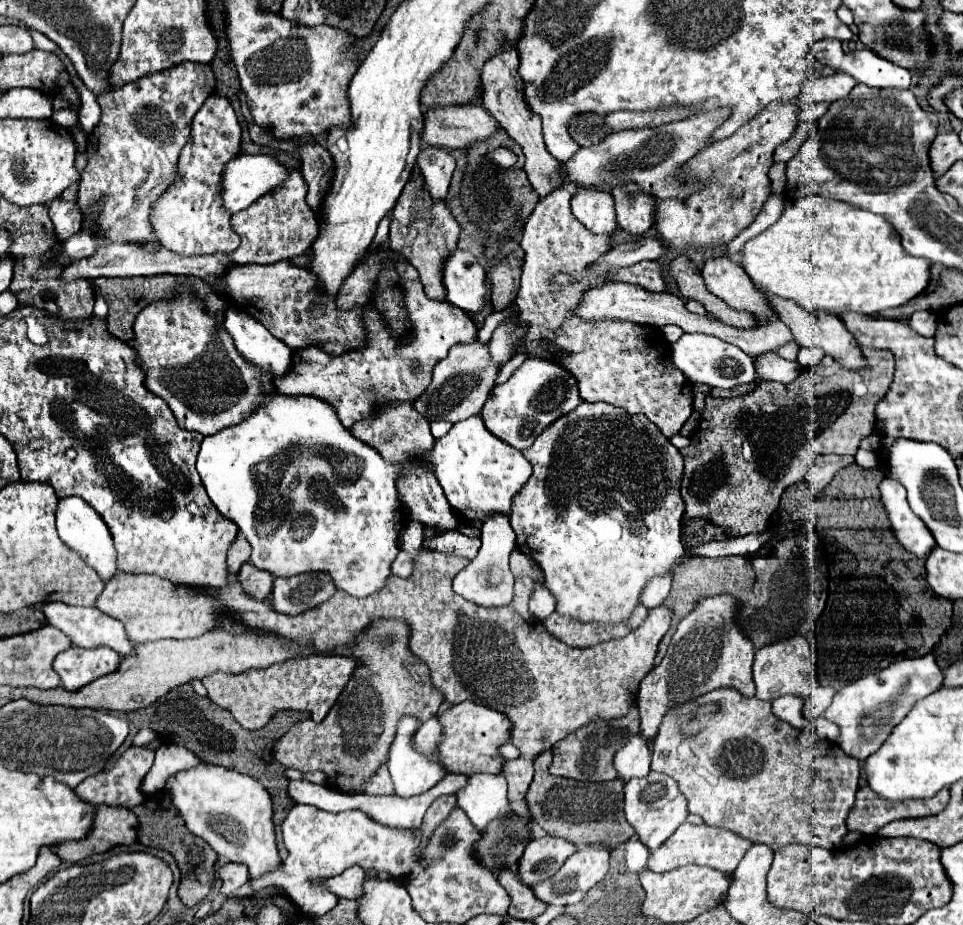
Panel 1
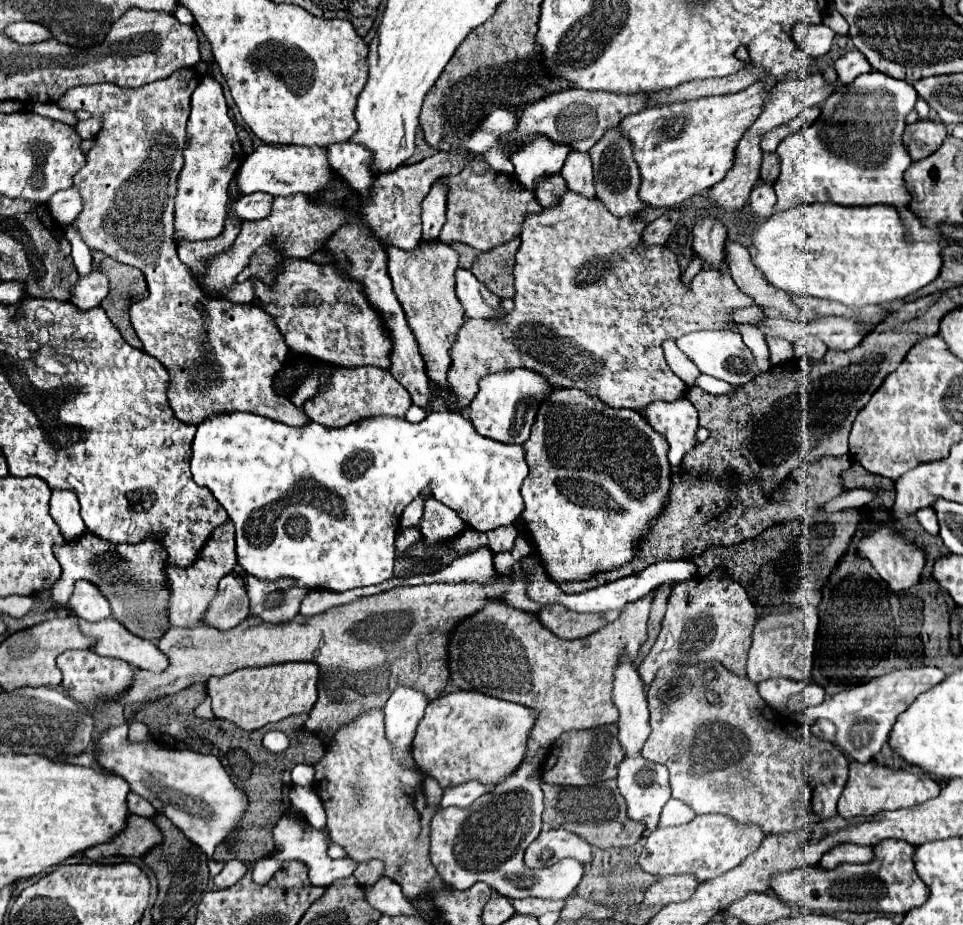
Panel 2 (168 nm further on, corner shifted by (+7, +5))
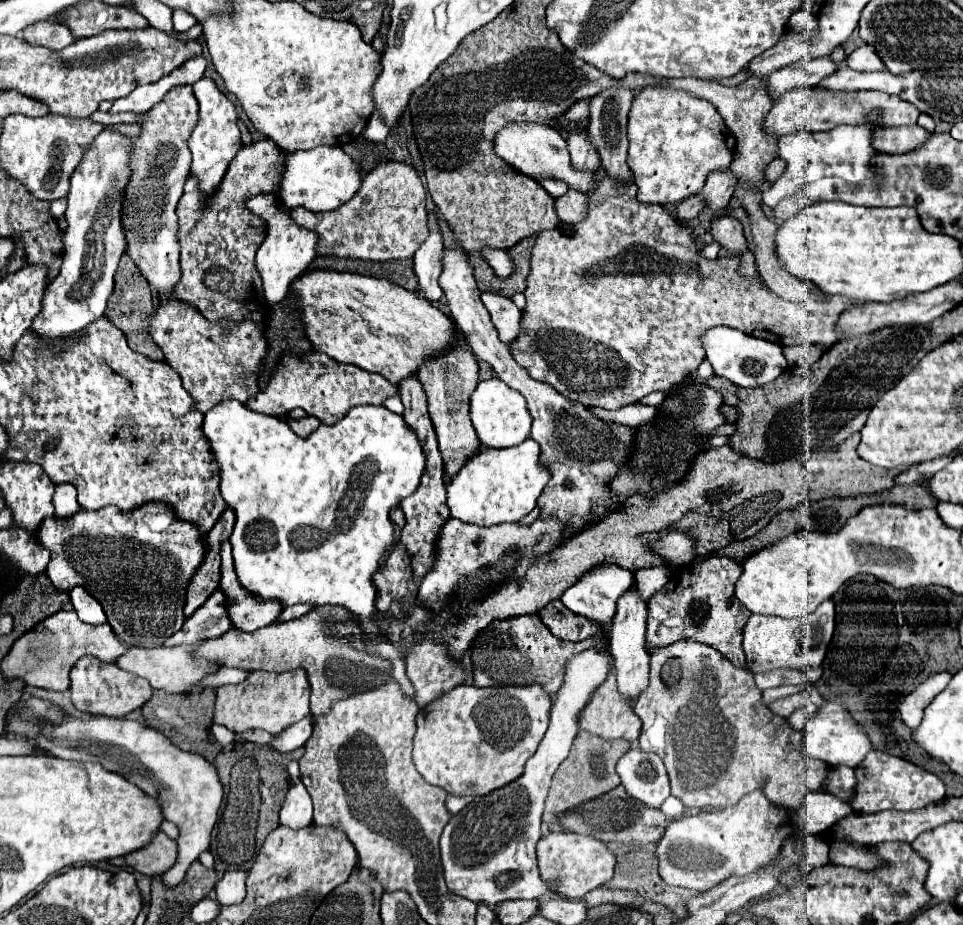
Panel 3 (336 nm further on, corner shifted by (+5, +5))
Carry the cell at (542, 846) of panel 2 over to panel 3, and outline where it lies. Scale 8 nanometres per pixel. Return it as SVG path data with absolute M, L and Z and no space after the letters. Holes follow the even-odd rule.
M551 832L543 836L537 844L537 862L539 874L543 880L553 886L553 892L567 900L581 900L587 892L603 886L613 878L615 872L615 854L597 838L573 834L573 832Z

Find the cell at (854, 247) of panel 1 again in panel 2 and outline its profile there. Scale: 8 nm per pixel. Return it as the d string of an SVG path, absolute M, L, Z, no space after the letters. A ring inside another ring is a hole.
M801 204L773 214L751 232L751 260L763 272L765 280L789 294L809 294L845 306L889 304L901 300L933 282L941 270L939 242L909 242L893 206L837 206L837 204Z

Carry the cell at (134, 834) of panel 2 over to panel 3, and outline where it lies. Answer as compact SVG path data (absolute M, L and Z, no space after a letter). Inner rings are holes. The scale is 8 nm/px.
M159 832L153 842L137 852L131 852L121 858L123 866L137 870L143 876L161 876L165 874L177 860L177 842Z

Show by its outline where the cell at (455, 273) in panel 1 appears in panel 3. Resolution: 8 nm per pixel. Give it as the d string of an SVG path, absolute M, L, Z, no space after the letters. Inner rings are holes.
M483 292L481 302L487 308L491 322L495 326L495 330L499 332L499 338L503 340L503 344L511 344L521 330L519 322L521 322L523 312L513 304L511 298L491 294L491 292Z

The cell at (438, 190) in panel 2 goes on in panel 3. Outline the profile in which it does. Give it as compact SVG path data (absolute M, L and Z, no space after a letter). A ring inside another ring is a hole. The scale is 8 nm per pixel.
M429 214L429 238L415 252L415 274L419 280L419 292L429 302L439 302L443 298L443 290L439 290L441 276L441 256L443 256L443 240L437 228L437 216Z

